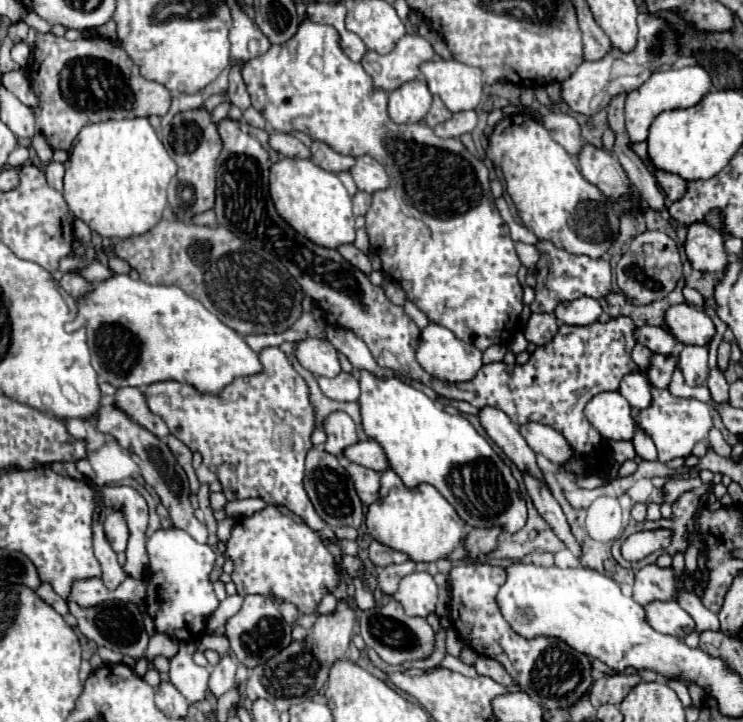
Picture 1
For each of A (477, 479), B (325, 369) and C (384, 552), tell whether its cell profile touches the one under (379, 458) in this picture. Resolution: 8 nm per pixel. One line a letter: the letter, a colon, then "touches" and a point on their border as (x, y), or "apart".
A: touches (383, 450)
B: apart
C: apart

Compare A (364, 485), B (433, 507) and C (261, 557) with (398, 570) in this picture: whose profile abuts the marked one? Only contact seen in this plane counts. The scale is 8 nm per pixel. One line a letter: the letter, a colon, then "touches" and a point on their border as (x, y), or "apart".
A: apart
B: touches (414, 561)
C: apart

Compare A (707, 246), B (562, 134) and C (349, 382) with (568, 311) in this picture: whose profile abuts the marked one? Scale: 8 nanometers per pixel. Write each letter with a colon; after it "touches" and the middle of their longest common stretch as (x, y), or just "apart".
A: apart
B: apart
C: apart

